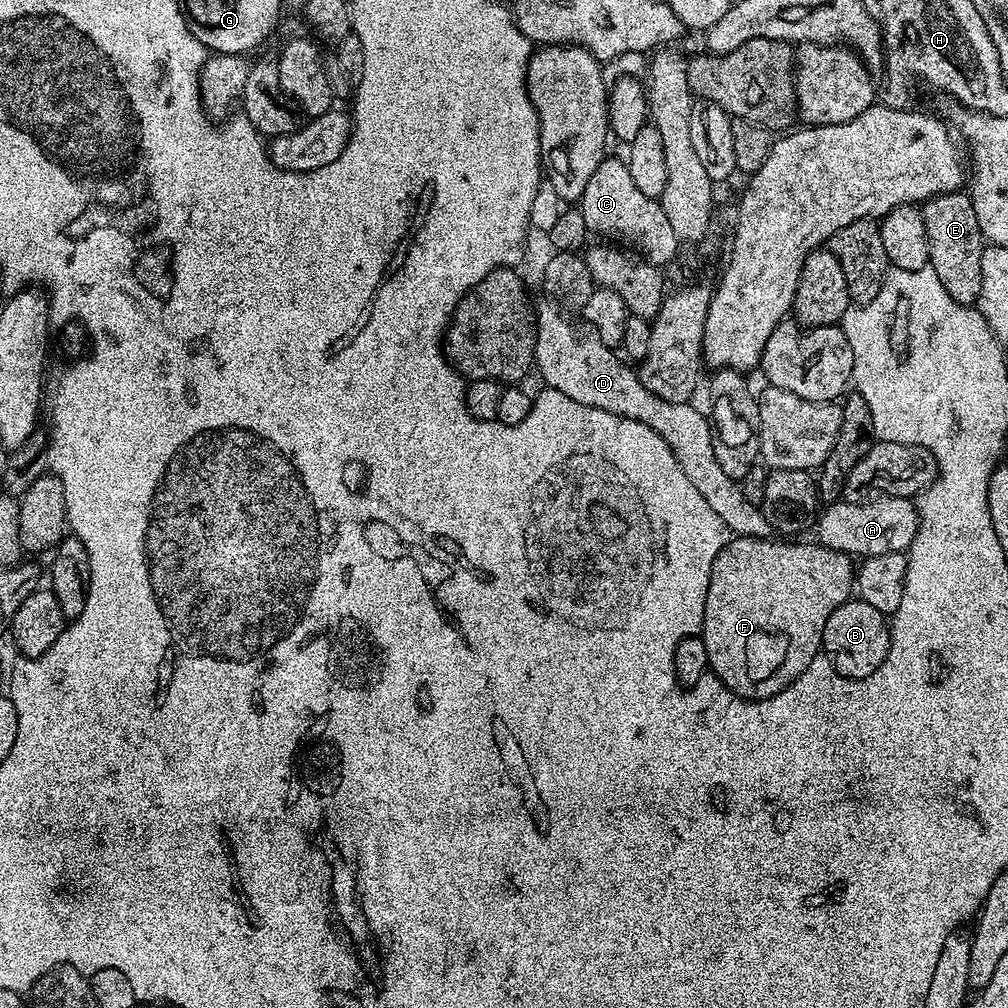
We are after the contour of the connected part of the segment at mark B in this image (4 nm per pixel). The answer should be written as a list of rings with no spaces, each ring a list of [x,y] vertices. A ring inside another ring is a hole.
[[[850,598],[845,604],[838,606],[838,610],[834,610],[834,614],[830,614],[830,618],[826,618],[826,626],[822,630],[824,639],[822,648],[828,659],[832,661],[836,671],[851,680],[861,680],[874,674],[874,670],[878,670],[878,666],[882,666],[882,662],[890,650],[891,637],[889,621],[882,613],[874,610],[874,606],[870,606],[870,602]]]

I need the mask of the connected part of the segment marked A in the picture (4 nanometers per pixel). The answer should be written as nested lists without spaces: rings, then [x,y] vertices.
[[[877,495],[863,502],[841,498],[831,501],[825,508],[828,509],[819,513],[814,524],[815,539],[825,548],[844,552],[853,558],[867,558],[874,554],[891,552],[907,553],[908,547],[916,539],[916,528],[920,524],[916,505],[907,496]]]

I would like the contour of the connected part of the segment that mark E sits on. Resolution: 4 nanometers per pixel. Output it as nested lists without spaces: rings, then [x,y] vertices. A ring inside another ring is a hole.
[[[967,191],[944,192],[923,201],[922,211],[926,222],[926,236],[930,246],[928,263],[938,274],[946,294],[954,302],[972,306],[980,299],[984,285],[984,249],[986,241],[978,226],[978,214],[974,214],[971,195]]]

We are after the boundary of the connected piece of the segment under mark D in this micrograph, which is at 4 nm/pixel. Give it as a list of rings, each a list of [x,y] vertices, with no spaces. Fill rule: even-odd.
[[[547,303],[534,312],[534,368],[552,388],[551,391],[566,394],[574,402],[606,410],[626,420],[638,421],[654,430],[670,446],[686,478],[718,514],[727,531],[736,536],[767,539],[773,531],[764,513],[742,496],[739,483],[726,474],[714,455],[712,428],[707,415],[694,408],[693,403],[672,403],[658,398],[645,388],[639,373],[629,363],[623,359],[620,361],[612,353],[615,351],[609,345],[592,334],[580,336],[579,330],[564,320],[565,313],[555,303]]]

